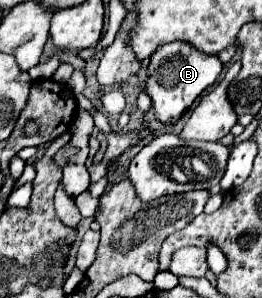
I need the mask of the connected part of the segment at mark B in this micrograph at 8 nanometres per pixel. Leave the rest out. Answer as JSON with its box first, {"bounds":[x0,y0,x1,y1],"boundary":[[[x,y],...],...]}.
{"bounds":[146,42,222,124],"boundary":[[[170,42],[160,46],[150,56],[150,64],[146,68],[146,94],[152,100],[156,120],[162,124],[174,124],[192,106],[192,102],[218,80],[220,72],[222,62],[218,56],[202,54],[186,42]]]}

